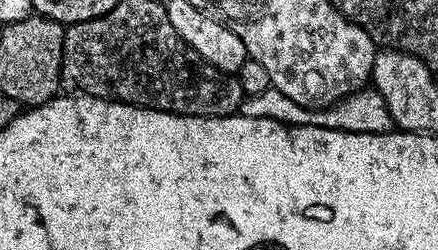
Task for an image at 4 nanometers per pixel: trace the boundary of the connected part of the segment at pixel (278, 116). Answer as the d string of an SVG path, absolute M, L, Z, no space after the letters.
M271 87L261 91L260 94L243 96L240 113L243 117L283 121L286 125L315 125L329 129L343 129L353 133L389 133L395 128L388 105L384 103L384 97L373 87L357 89L355 93L340 98L336 104L326 109L309 109L300 103L292 103L292 99L284 95L284 91Z

